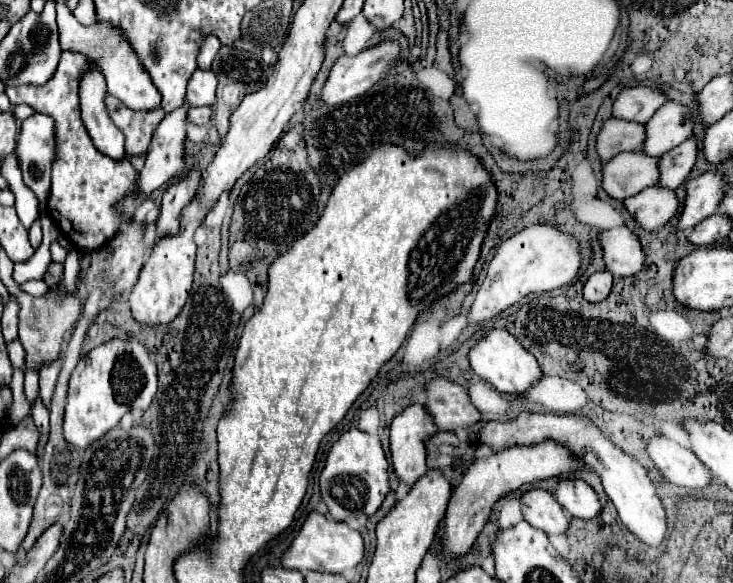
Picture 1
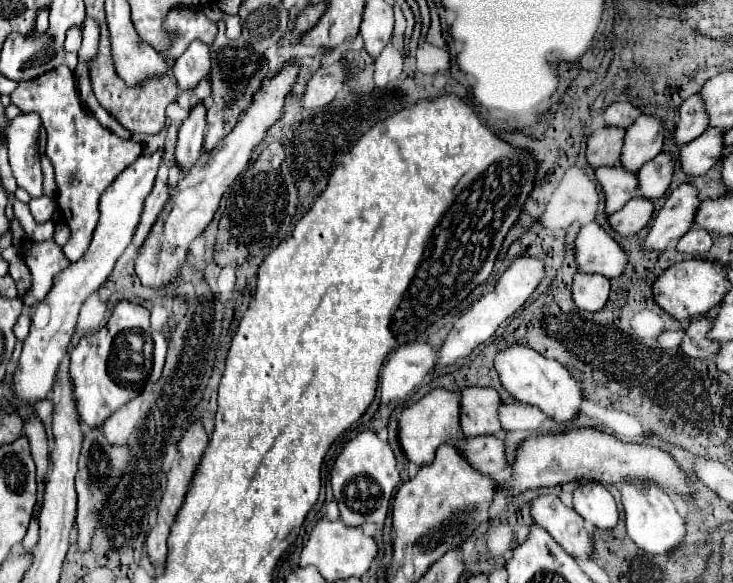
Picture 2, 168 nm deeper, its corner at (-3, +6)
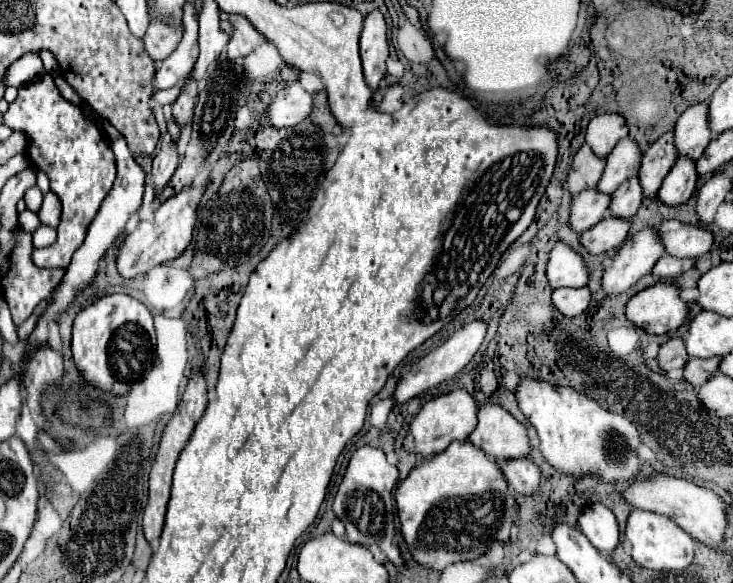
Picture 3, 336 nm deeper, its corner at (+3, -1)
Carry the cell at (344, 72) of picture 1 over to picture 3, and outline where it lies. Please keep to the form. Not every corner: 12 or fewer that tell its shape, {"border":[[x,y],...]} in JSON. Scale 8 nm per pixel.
{"border":[[296,81],[272,99],[268,119],[292,127],[312,115],[312,95]]}

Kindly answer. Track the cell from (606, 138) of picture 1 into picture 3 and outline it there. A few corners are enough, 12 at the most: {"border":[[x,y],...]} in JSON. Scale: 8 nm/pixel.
{"border":[[588,145],[574,155],[568,189],[578,195],[596,187],[606,157],[594,155]]}

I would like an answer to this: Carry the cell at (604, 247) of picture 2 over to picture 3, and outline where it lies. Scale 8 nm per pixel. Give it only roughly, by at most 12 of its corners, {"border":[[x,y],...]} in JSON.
{"border":[[564,241],[548,257],[548,281],[586,287],[588,263]]}

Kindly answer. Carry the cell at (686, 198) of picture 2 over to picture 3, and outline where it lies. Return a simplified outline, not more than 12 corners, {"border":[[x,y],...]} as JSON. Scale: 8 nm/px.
{"border":[[656,227],[634,233],[604,271],[624,293],[664,255]]}

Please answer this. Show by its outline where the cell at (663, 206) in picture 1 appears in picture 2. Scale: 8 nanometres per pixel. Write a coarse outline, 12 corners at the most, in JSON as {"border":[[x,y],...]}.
{"border":[[636,196],[608,216],[620,236],[638,234],[650,222],[654,204]]}

